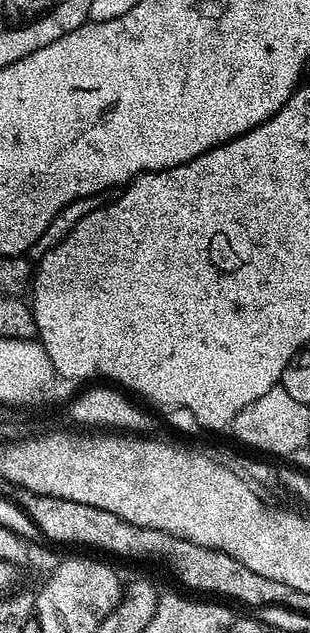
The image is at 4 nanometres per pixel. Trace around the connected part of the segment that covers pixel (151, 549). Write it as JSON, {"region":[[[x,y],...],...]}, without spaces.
{"region":[[[28,490],[26,494],[21,494],[21,500],[17,505],[40,525],[42,539],[70,542],[73,546],[94,546],[95,549],[106,550],[109,554],[122,554],[125,558],[157,558],[170,550],[178,576],[186,578],[189,582],[197,582],[198,588],[203,592],[223,594],[251,606],[250,608],[267,605],[291,607],[291,588],[260,576],[241,561],[227,556],[226,553],[219,553],[218,550],[174,540],[161,530],[136,526],[111,512],[103,512],[103,508],[75,504],[75,500],[32,494]]]}

